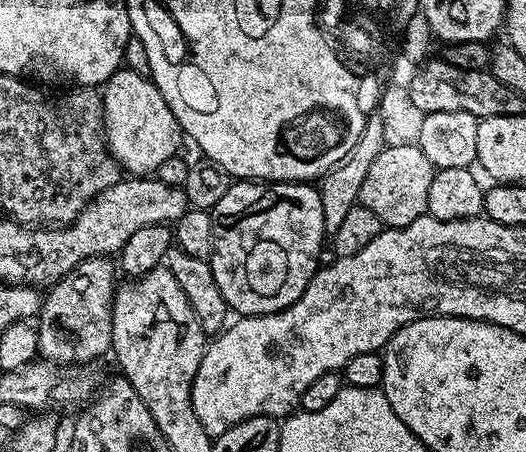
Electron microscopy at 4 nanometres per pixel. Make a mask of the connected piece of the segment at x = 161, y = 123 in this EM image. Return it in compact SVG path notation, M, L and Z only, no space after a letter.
M119 68L101 87L102 123L106 129L106 147L130 176L150 176L164 160L175 157L184 143L184 135L172 108L164 104L164 96L144 74Z

